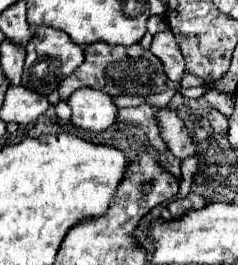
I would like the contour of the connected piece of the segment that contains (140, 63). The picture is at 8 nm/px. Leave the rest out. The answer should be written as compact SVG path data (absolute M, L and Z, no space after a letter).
M92 43L84 49L84 53L86 53L86 59L78 67L78 71L66 77L58 87L62 101L66 101L70 93L74 93L80 87L100 89L108 95L148 95L150 91L166 89L168 79L166 79L166 73L162 71L160 59L152 51L142 49L140 43L130 47L110 47L108 43Z

